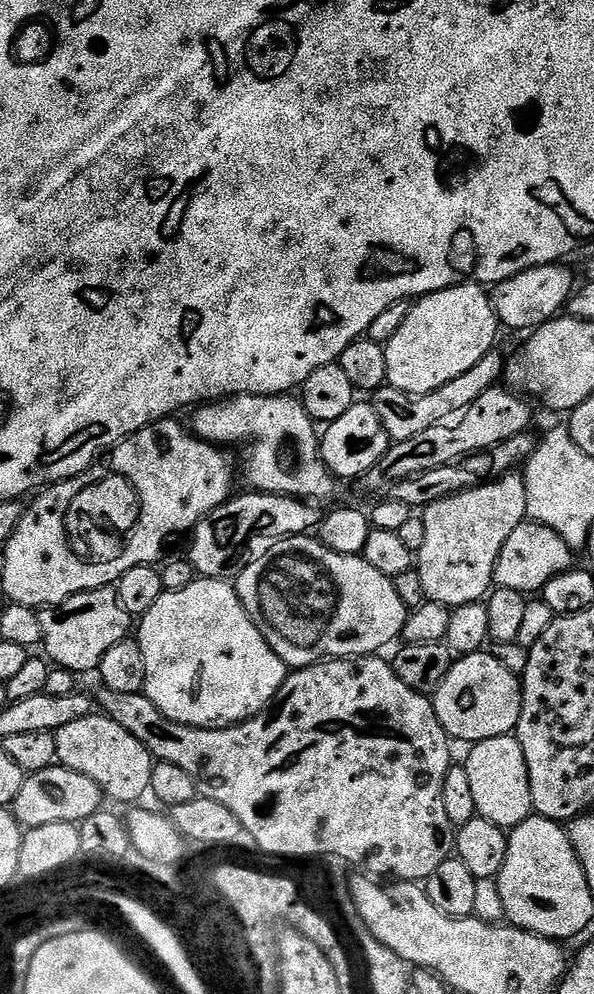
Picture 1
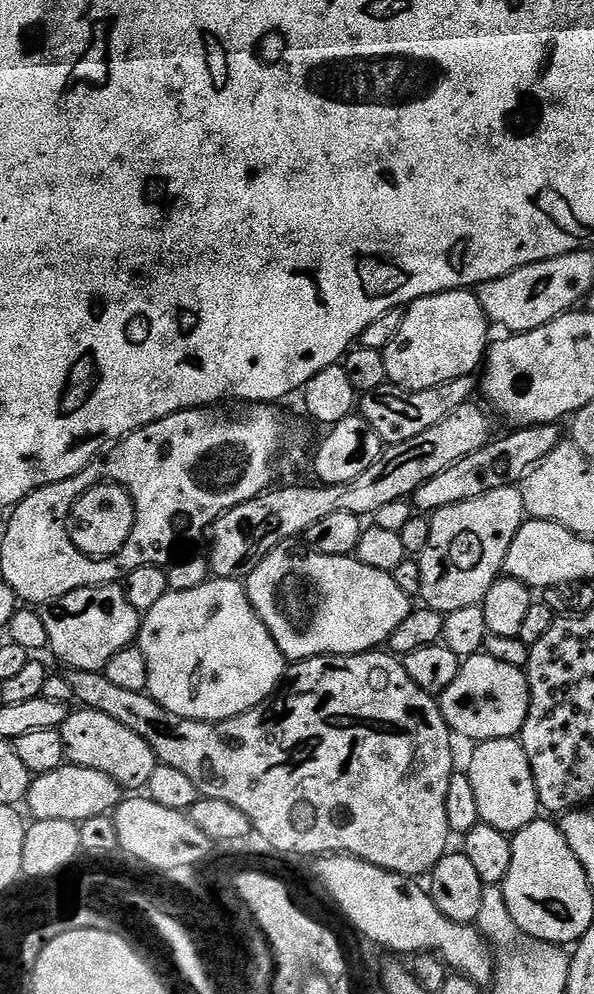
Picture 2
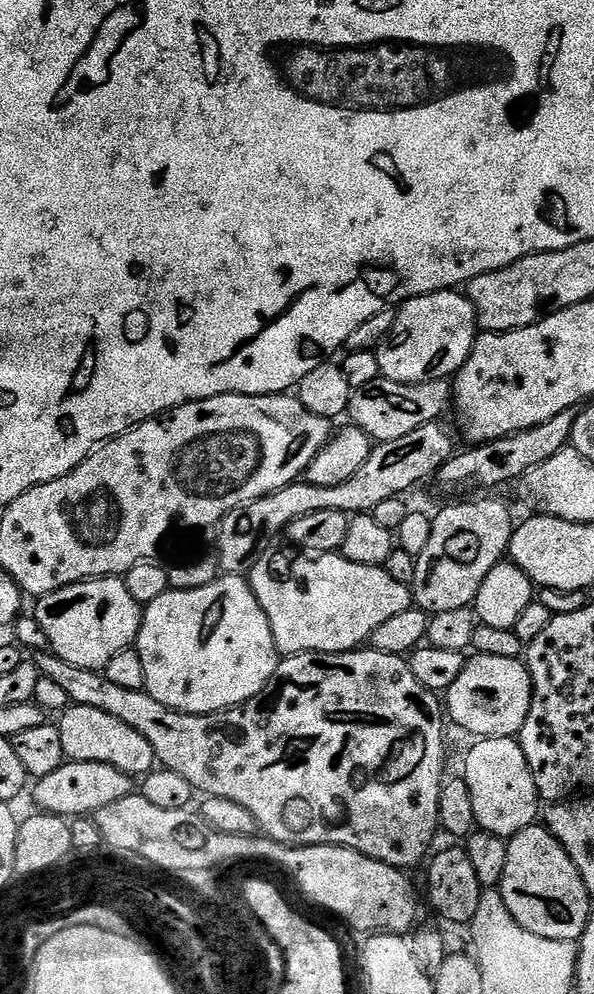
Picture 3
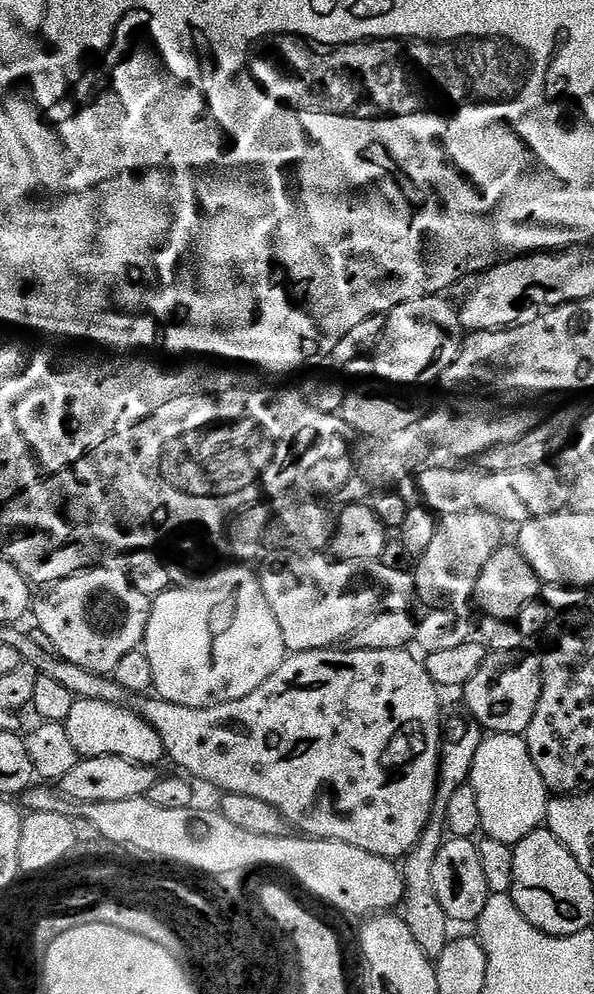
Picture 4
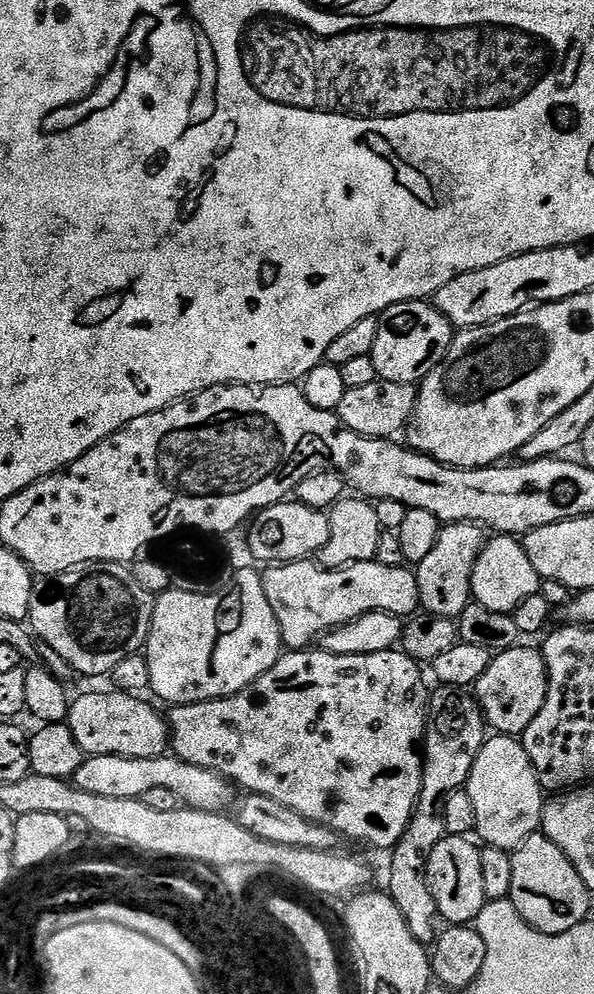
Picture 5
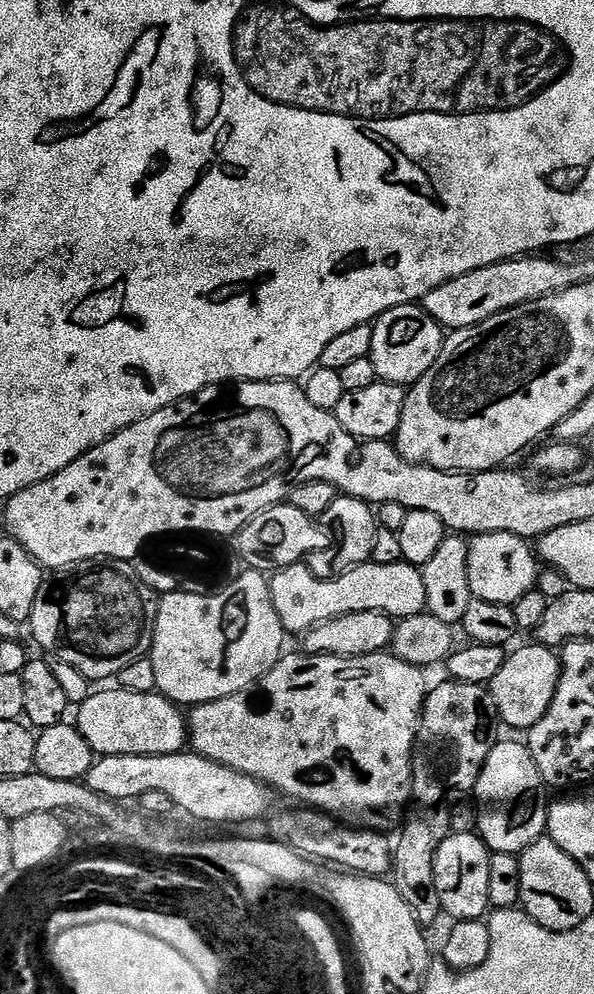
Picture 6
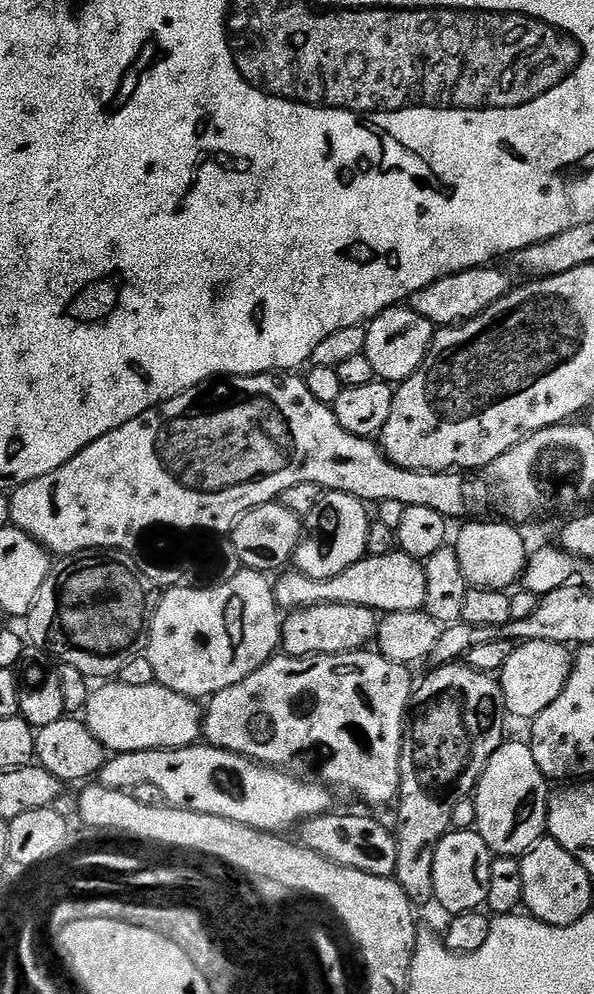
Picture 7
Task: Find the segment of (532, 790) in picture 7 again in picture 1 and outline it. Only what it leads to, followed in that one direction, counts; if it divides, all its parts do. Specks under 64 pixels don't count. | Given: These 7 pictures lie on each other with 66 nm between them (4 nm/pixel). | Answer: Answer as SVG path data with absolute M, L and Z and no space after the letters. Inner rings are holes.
M515 735L499 736L498 738L486 738L475 741L471 745L472 753L468 756L466 767L470 774L470 786L474 793L474 806L476 815L494 822L494 826L511 830L518 827L523 820L533 815L532 787L530 786L530 774L526 770L526 754L522 754L522 746L517 742Z

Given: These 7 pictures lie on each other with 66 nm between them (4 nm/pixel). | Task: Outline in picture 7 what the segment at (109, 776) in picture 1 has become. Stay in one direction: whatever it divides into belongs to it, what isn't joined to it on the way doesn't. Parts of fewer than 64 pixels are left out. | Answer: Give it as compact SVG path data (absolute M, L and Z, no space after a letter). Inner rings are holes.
M104 682L88 697L82 719L90 734L112 754L117 752L158 752L162 748L191 748L202 736L204 712L191 696L183 696L161 684L126 686Z

